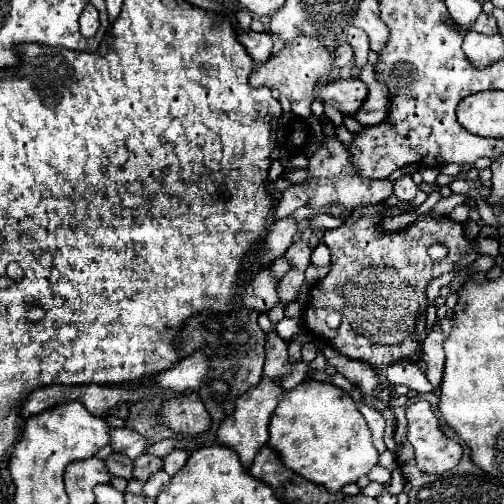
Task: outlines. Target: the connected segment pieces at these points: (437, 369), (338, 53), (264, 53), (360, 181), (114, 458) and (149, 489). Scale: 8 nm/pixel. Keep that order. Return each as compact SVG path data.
M436 321L430 335L422 343L422 361L426 363L426 377L432 385L436 385L436 389L440 385L442 371L444 371L444 349L442 349L444 339L446 337L440 327L440 321Z
M340 45L336 51L334 51L334 65L336 67L344 67L352 61L352 55L354 55L354 49L352 45Z
M244 31L244 33L238 35L238 39L256 63L262 63L264 59L268 59L272 55L272 37L268 33Z
M336 135L324 137L324 141L320 143L320 149L310 157L308 171L310 171L310 179L304 183L304 189L310 195L310 205L316 211L324 211L330 203L338 203L342 209L354 211L354 207L360 207L360 205L372 205L372 203L386 201L394 193L394 183L390 179L362 177L356 165L352 165L350 151L342 145L342 141Z
M112 453L108 459L106 459L106 467L112 475L116 477L124 477L124 479L132 479L132 469L134 469L134 463L130 461L130 457L124 457L124 453Z
M158 471L144 483L144 495L150 499L156 499L158 493L166 489L166 485L170 485L170 475L166 471Z

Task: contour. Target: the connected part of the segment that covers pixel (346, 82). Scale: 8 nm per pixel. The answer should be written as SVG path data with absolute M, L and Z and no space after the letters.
M352 77L336 79L320 87L320 99L334 103L342 115L350 115L350 117L354 117L360 111L366 93L368 93L366 85L360 79L352 79Z

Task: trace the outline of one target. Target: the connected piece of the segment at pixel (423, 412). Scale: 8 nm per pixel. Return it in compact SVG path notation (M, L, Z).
M414 401L408 405L406 421L408 441L416 453L416 465L424 473L444 473L456 467L462 457L462 447L440 431L428 401Z

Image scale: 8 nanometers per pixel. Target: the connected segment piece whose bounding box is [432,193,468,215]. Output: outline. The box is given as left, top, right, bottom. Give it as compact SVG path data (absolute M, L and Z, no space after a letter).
M452 193L449 197L443 197L434 209L432 215L448 215L454 207L468 200L468 196Z

